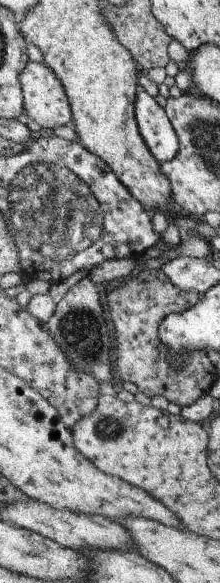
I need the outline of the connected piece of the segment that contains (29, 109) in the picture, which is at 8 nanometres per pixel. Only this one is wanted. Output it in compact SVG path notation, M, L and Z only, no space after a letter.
M27 62L18 75L24 113L41 127L56 127L71 121L72 113L64 87L43 62Z

